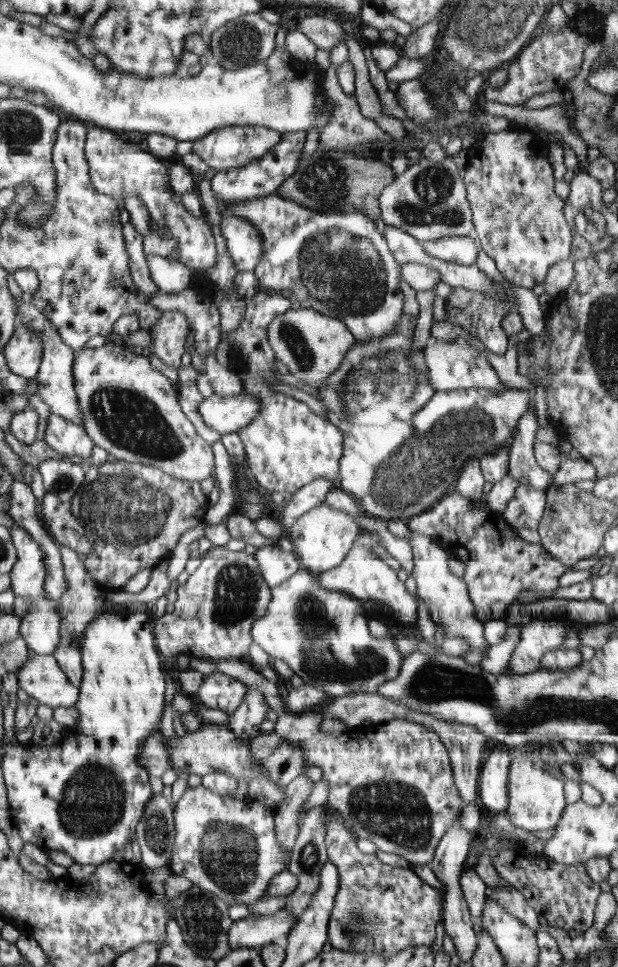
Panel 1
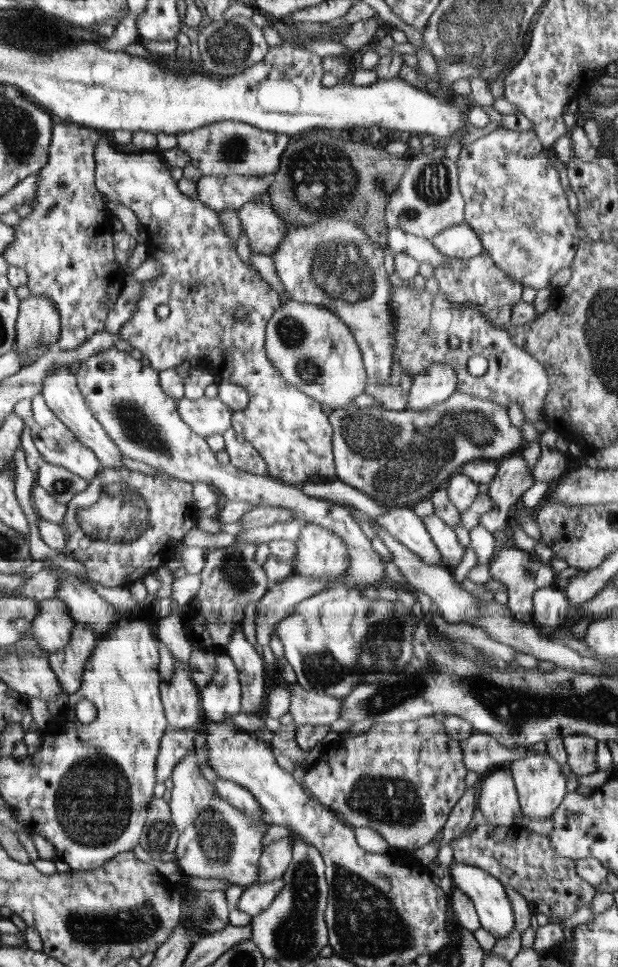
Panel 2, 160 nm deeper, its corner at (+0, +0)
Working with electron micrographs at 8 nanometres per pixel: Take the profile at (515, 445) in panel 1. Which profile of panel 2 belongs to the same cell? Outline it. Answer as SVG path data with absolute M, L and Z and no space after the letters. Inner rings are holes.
M521 450L498 460L499 469L490 484L488 493L493 500L492 508L477 519L492 534L510 525L509 516L515 503L536 480L530 474Z

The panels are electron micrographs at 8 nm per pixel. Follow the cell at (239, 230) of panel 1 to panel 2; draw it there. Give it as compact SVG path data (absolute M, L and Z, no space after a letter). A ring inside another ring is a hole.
M260 194L238 208L241 226L253 252L273 254L283 241L287 224L273 209L268 194Z

